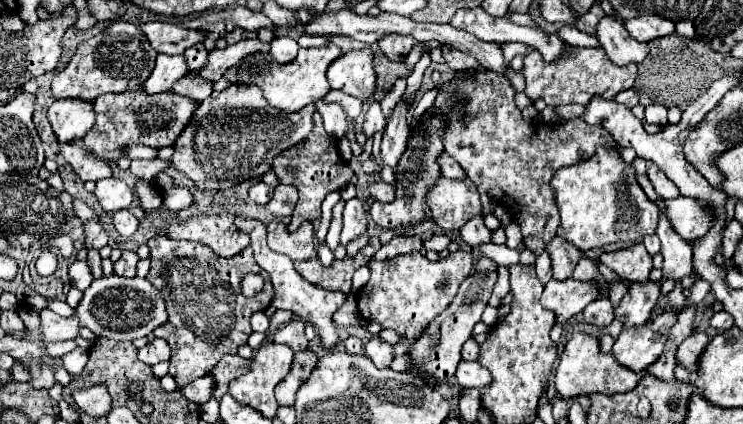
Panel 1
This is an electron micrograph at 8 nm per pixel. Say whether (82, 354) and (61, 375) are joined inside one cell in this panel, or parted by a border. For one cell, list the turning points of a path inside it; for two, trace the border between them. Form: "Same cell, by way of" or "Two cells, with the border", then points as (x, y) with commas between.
Two cells, with the border (62, 358), (64, 367), (67, 369), (68, 373), (73, 379)

